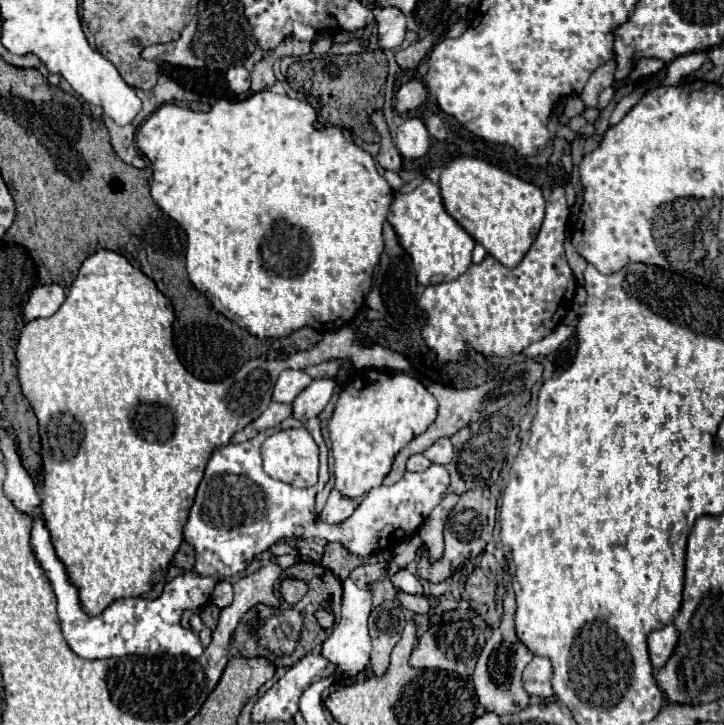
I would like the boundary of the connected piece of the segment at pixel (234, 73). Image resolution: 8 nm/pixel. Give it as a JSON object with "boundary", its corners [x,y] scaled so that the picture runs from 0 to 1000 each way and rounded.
{"boundary":[[[325,91],[325,94],[314,97],[314,113],[316,113],[316,121],[322,130],[336,130],[336,127],[344,127],[347,105],[336,91]]]}

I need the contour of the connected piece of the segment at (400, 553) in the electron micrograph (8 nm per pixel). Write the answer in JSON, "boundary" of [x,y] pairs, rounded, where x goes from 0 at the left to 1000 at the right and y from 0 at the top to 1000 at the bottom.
{"boundary":[[[576,739],[576,742],[562,742],[562,745],[554,748],[551,753],[546,753],[546,756],[543,756],[543,761],[546,761],[543,775],[546,775],[546,781],[559,783],[568,772],[573,772],[579,756],[581,756],[581,745],[579,745],[579,739]]]}

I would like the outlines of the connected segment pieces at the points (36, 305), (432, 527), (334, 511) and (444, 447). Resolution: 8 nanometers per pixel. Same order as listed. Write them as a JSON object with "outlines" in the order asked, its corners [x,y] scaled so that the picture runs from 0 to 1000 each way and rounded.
{"outlines":[[[[81,392],[48,394],[40,406],[37,419],[32,422],[32,433],[37,441],[73,436],[90,414],[90,400]]],[[[617,681],[579,731],[584,750],[593,756],[595,772],[609,770],[609,764],[612,764],[612,720],[615,720],[615,712],[620,709],[620,703],[631,695],[631,690],[634,690],[634,681]]],[[[460,673],[457,681],[454,681],[454,690],[452,690],[452,695],[449,695],[449,701],[441,712],[449,720],[468,723],[468,720],[479,717],[488,709],[488,703],[490,703],[490,692],[479,684],[474,684],[465,673]]],[[[609,604],[595,618],[590,618],[584,623],[584,629],[590,629],[590,634],[595,634],[598,640],[617,643],[623,637],[623,632],[626,632],[626,615],[623,615],[620,604]]]]}

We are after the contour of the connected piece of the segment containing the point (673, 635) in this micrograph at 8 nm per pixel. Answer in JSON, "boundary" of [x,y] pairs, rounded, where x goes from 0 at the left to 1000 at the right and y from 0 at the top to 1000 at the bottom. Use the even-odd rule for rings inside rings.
{"boundary":[[[930,861],[916,863],[913,869],[905,869],[896,874],[894,886],[896,886],[896,905],[902,913],[902,921],[913,921],[927,908],[935,883],[938,883],[938,872]]]}

